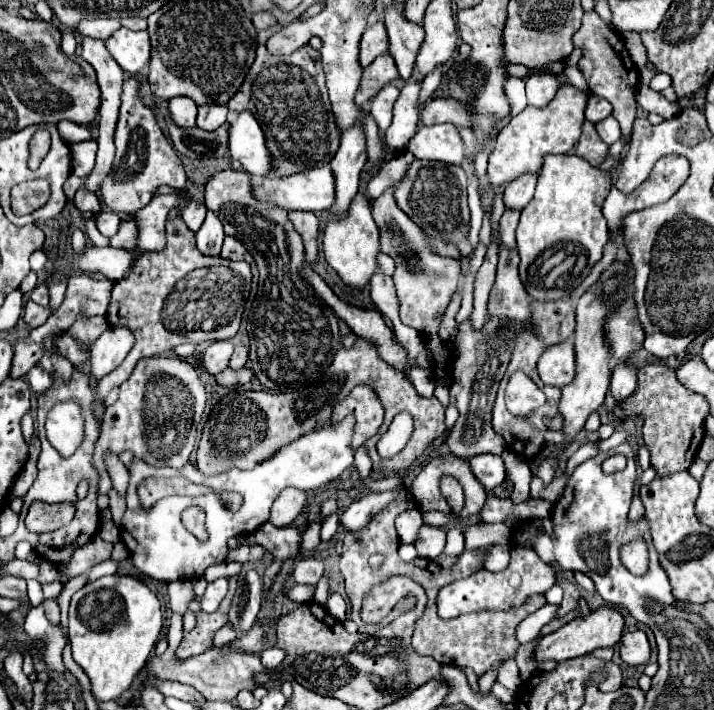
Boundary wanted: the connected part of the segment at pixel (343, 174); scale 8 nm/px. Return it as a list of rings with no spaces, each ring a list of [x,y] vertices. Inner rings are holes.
[[[361,119],[341,133],[341,145],[335,157],[331,159],[331,169],[337,181],[337,201],[329,209],[329,217],[343,215],[357,193],[359,175],[367,163],[367,139]]]

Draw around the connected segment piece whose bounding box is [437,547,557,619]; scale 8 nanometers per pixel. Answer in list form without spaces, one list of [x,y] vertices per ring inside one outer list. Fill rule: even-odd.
[[[513,547],[511,549],[511,563],[505,571],[489,573],[487,569],[481,569],[473,577],[459,579],[459,581],[453,581],[447,587],[443,587],[437,597],[439,617],[453,619],[463,613],[481,611],[481,609],[503,609],[505,611],[511,607],[519,607],[529,595],[545,593],[555,583],[557,583],[557,573],[555,573],[553,565],[543,563],[533,549]]]

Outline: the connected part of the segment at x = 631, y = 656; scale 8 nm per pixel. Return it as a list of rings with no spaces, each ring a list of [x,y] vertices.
[[[633,631],[633,633],[625,633],[621,637],[621,659],[629,665],[645,665],[649,661],[651,649],[649,649],[649,641],[647,635],[643,631]]]

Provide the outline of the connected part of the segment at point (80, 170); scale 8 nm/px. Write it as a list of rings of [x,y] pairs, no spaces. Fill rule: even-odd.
[[[81,141],[71,145],[71,169],[73,175],[81,177],[83,181],[91,175],[95,167],[95,153],[97,153],[97,143],[95,141]]]

